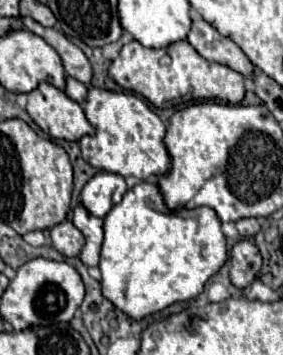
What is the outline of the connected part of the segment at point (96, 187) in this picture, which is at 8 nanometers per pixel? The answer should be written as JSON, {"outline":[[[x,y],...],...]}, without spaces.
{"outline":[[[101,171],[85,183],[81,191],[81,203],[93,215],[105,217],[109,209],[121,201],[125,191],[127,191],[127,183],[121,175]]]}

